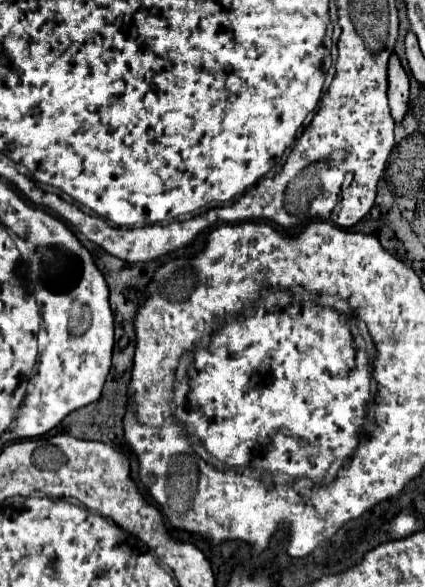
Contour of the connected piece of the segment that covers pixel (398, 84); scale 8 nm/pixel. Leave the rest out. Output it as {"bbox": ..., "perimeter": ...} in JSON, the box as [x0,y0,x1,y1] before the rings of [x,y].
{"bbox":[389,54,409,124],"perimeter":[[[393,54],[389,58],[389,108],[393,120],[399,124],[403,122],[407,114],[407,104],[409,104],[409,78],[399,62],[399,58]]]}

